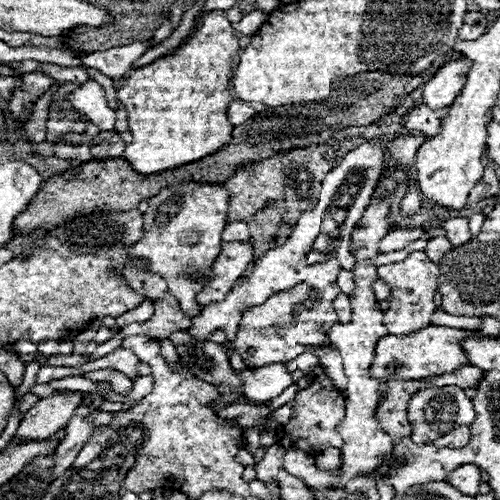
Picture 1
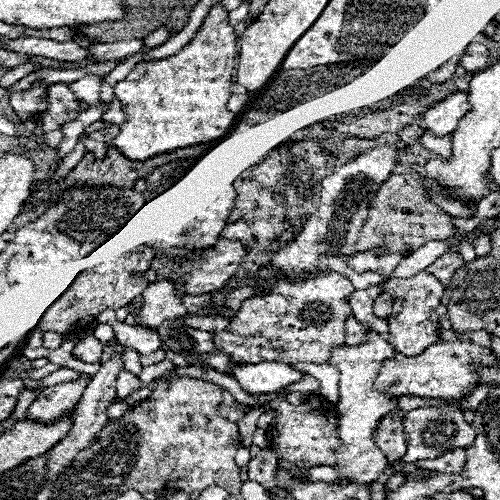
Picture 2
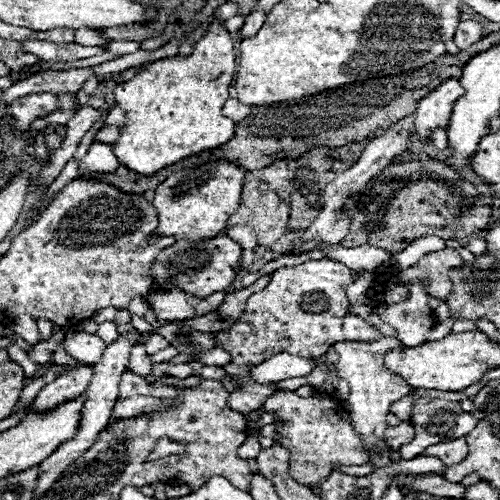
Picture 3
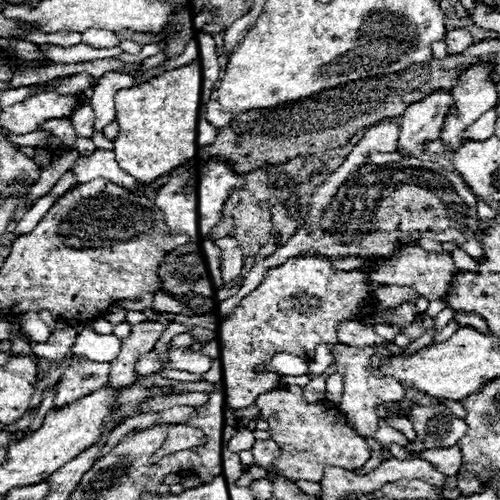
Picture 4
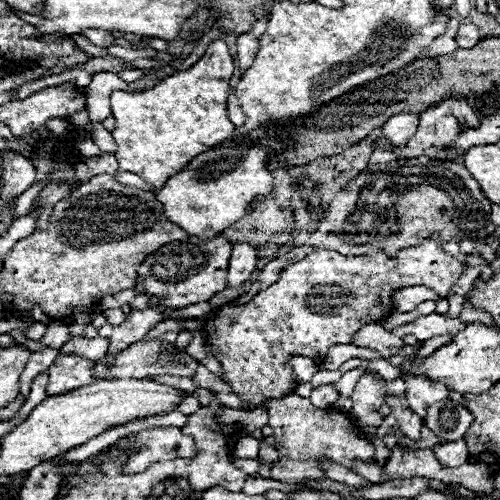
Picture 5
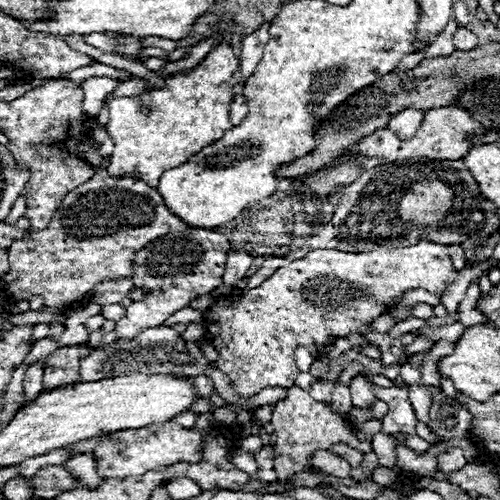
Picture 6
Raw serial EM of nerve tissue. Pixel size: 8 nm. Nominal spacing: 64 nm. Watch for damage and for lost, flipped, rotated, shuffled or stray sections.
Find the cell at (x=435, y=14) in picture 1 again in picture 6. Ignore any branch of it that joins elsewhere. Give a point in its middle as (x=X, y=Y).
(x=317, y=52)

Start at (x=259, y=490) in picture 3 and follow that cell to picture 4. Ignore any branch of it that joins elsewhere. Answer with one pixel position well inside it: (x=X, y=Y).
(x=263, y=489)

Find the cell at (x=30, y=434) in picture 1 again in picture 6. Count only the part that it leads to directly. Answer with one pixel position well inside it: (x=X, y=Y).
(x=62, y=366)

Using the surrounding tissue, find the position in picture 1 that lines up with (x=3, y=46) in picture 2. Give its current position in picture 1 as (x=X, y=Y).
(x=4, y=54)

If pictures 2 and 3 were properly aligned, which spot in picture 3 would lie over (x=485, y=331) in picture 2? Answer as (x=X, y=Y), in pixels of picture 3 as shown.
(x=481, y=323)

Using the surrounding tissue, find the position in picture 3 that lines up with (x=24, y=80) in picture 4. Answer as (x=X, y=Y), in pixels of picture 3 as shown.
(x=18, y=79)

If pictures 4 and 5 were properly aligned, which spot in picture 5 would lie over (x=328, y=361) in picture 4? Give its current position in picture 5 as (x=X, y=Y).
(x=338, y=361)

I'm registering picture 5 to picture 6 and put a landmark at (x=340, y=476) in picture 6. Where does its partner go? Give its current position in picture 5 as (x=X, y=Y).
(x=338, y=479)

